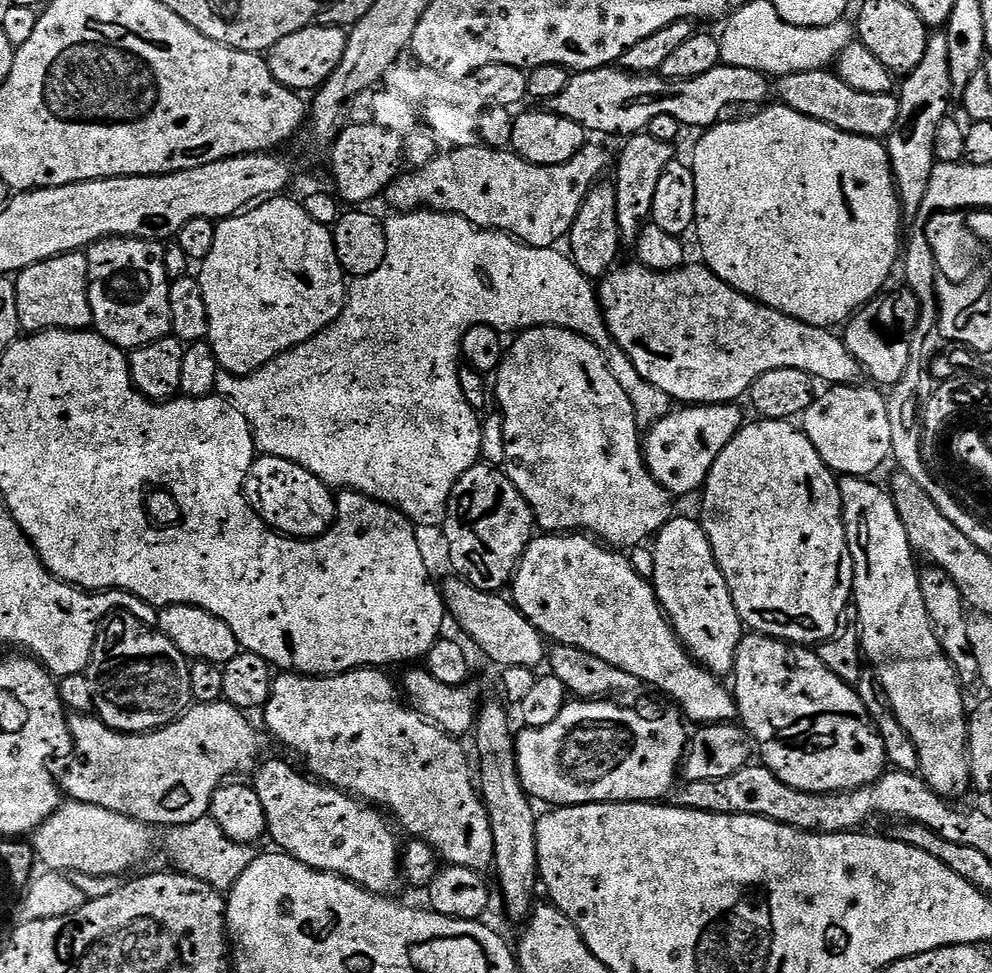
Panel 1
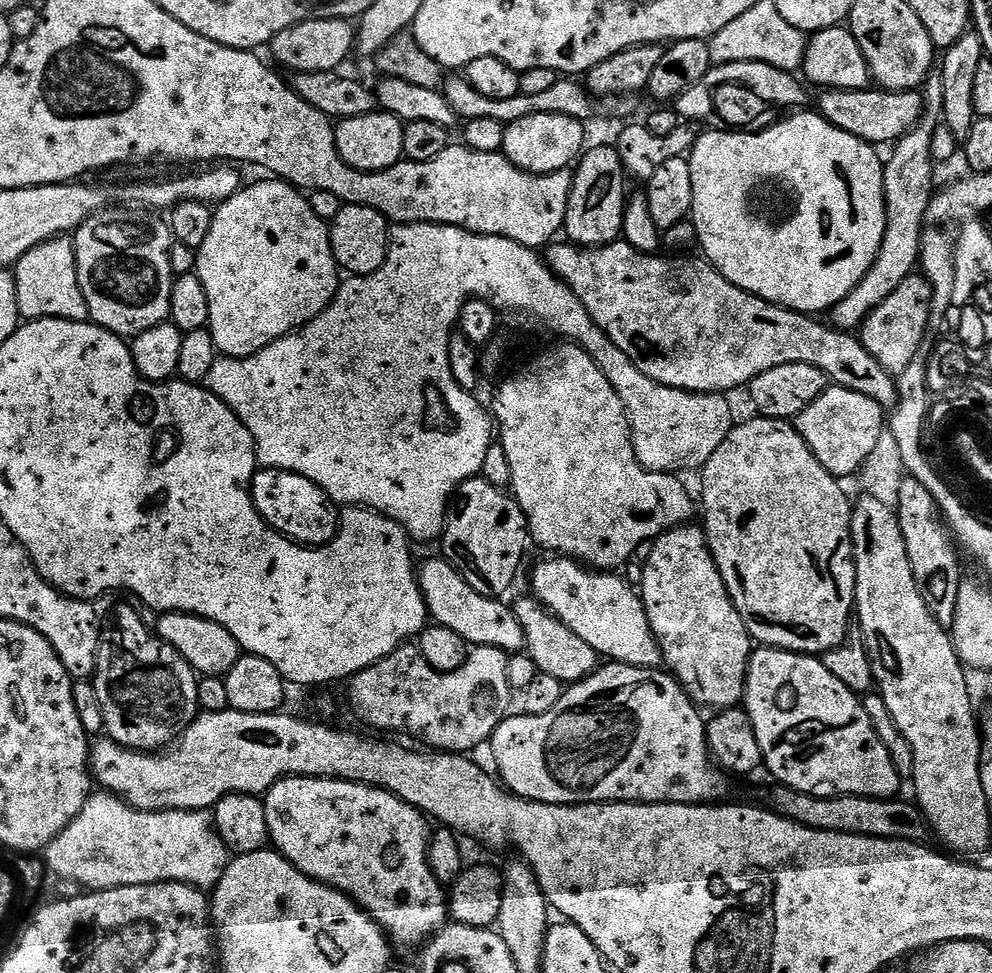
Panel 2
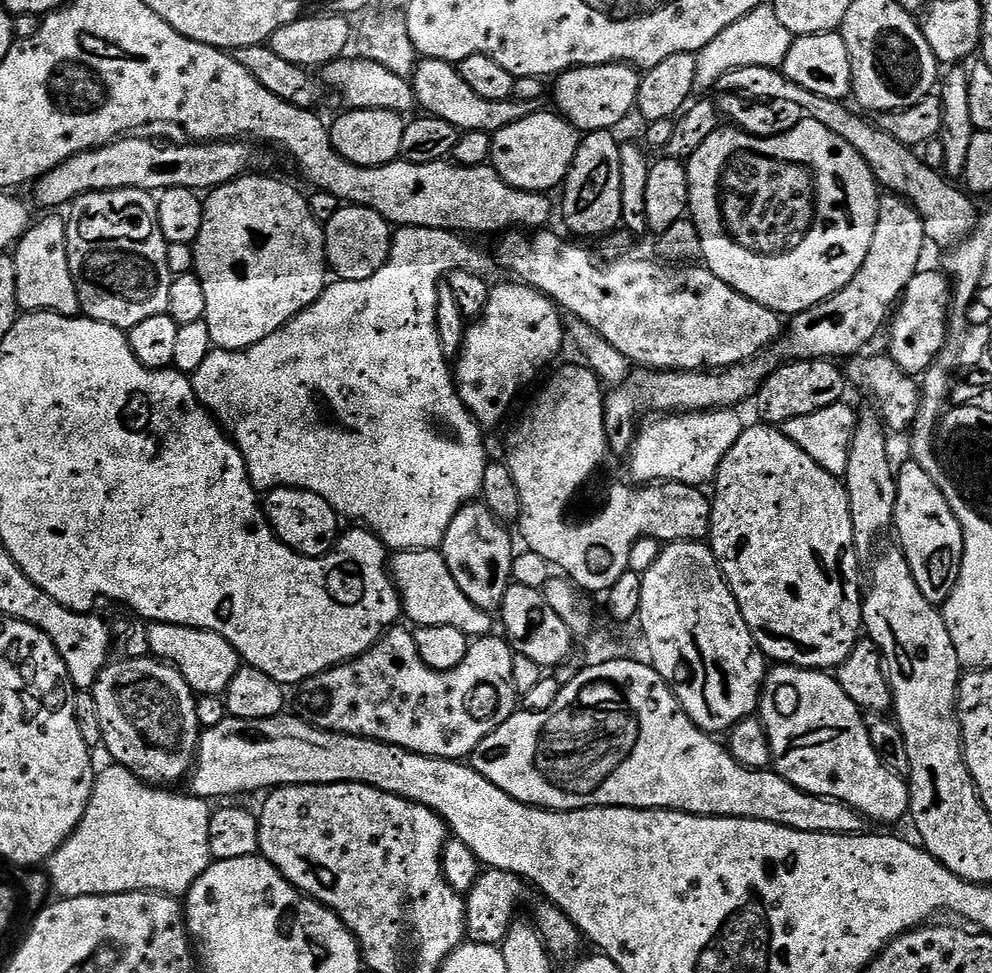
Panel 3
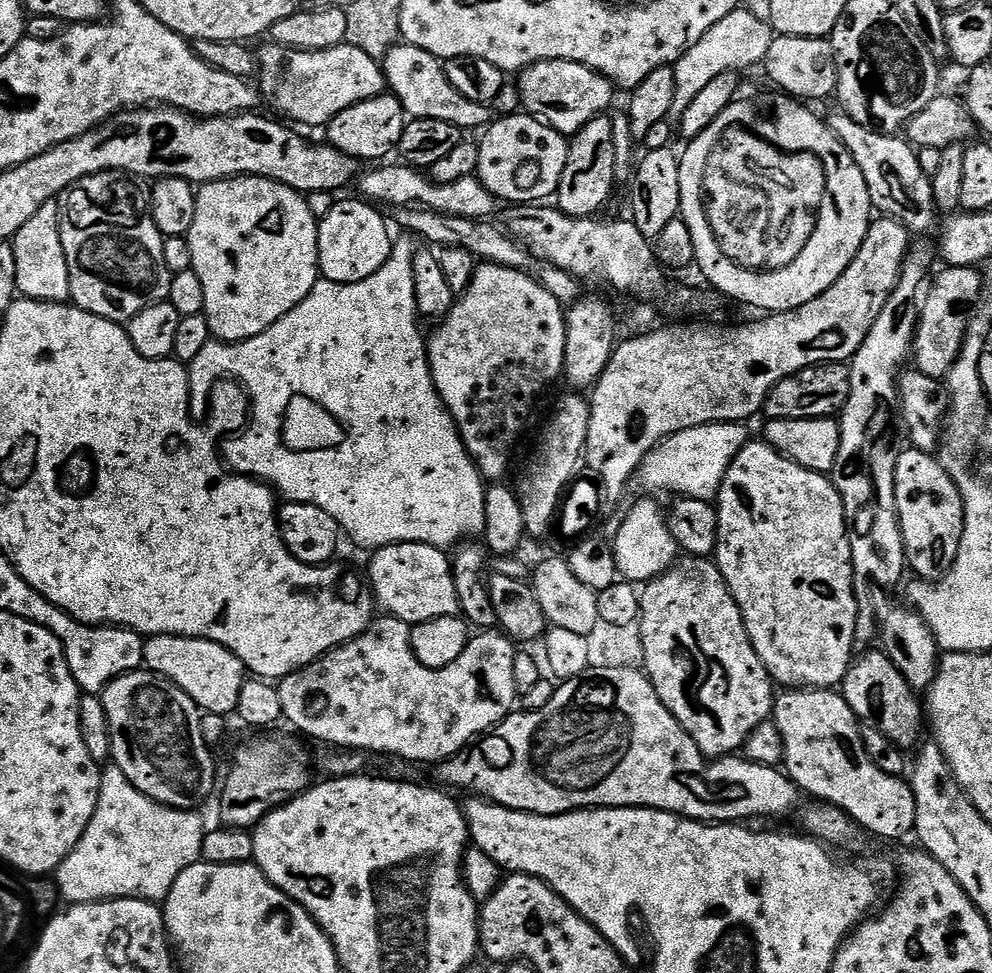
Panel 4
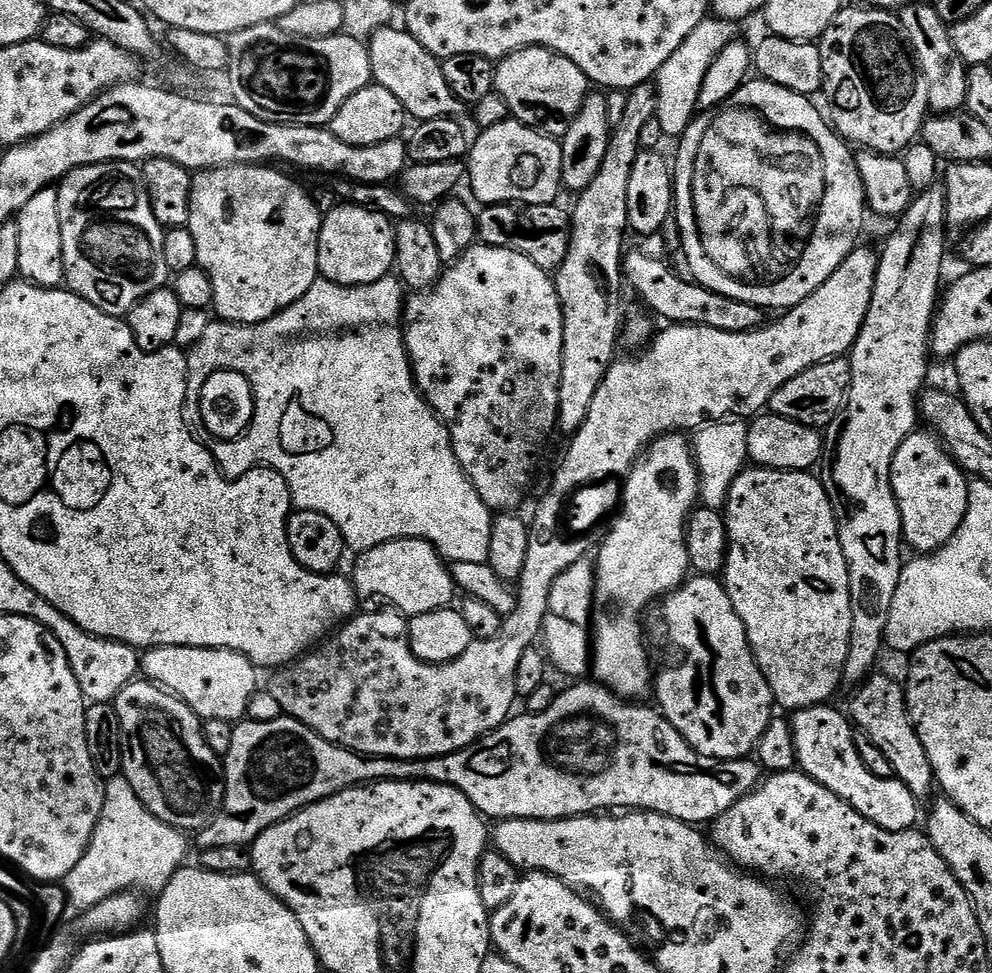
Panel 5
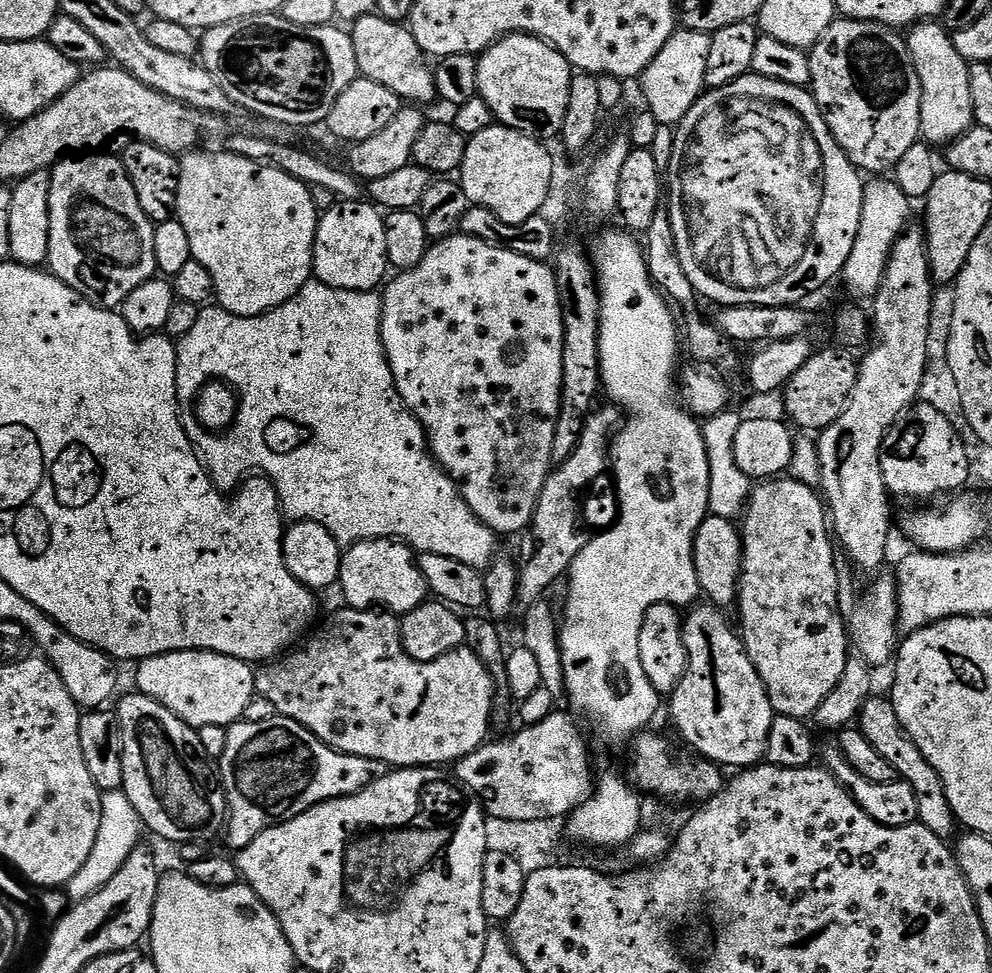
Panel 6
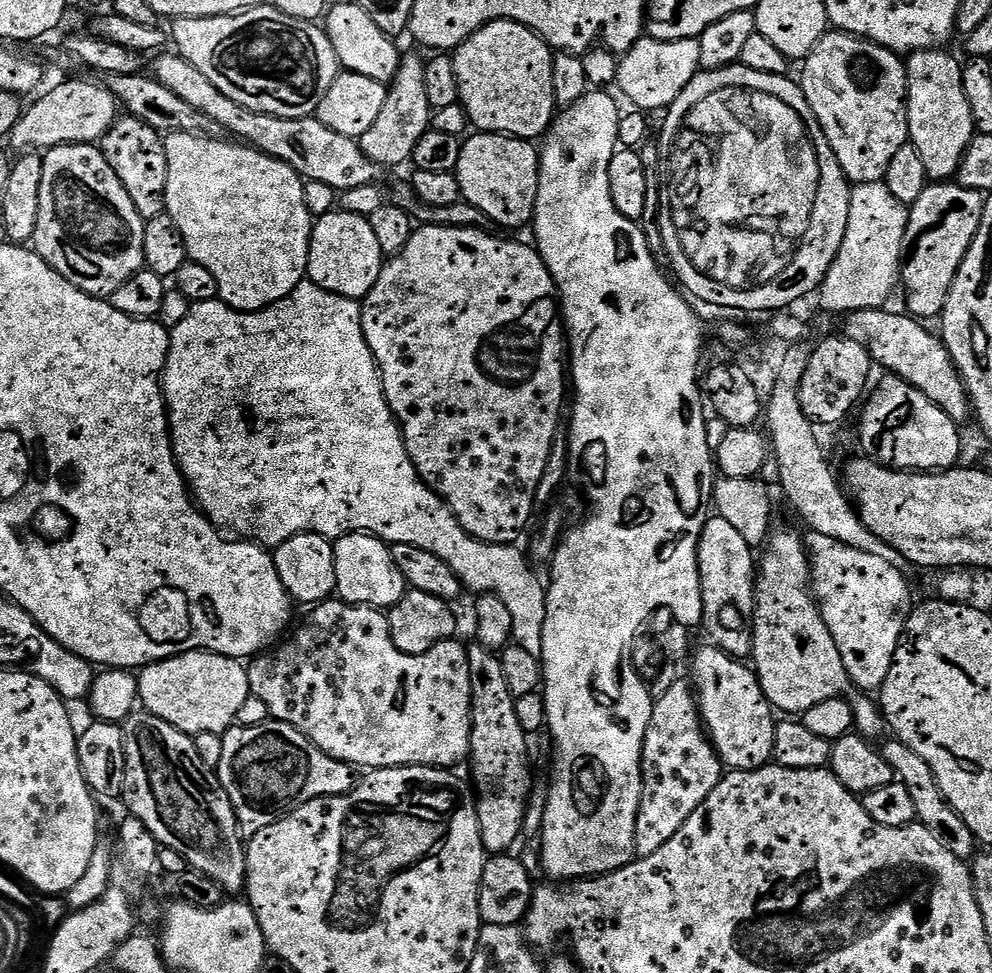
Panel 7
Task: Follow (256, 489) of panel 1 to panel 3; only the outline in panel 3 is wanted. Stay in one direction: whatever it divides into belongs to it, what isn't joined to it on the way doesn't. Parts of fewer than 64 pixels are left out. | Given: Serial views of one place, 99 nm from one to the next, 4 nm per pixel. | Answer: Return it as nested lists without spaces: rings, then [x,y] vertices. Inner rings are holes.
[[[273,488],[263,497],[262,507],[268,525],[286,547],[300,556],[324,556],[336,546],[342,535],[341,517],[318,494],[301,488]]]

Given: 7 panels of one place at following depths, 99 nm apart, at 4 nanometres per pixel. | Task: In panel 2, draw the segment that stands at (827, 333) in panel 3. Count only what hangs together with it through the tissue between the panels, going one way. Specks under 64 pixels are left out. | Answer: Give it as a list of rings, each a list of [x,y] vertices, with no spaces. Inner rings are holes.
[[[933,74],[924,81],[922,85],[922,95],[924,97],[924,115],[921,116],[919,122],[907,132],[902,139],[891,145],[890,152],[892,157],[884,160],[884,197],[886,198],[886,234],[884,241],[880,247],[880,253],[876,255],[876,260],[870,266],[870,270],[866,274],[866,278],[858,285],[857,288],[846,298],[842,298],[842,302],[838,302],[836,307],[831,309],[831,323],[841,330],[856,330],[863,324],[877,306],[890,294],[894,294],[894,290],[898,290],[898,286],[902,286],[902,282],[907,276],[913,275],[917,271],[920,263],[920,246],[924,242],[924,219],[926,218],[926,210],[930,206],[934,195],[934,187],[932,188],[932,168],[934,169],[934,161],[930,154],[930,138],[934,134],[934,130],[938,127],[938,120],[942,113],[942,78],[939,74]]]

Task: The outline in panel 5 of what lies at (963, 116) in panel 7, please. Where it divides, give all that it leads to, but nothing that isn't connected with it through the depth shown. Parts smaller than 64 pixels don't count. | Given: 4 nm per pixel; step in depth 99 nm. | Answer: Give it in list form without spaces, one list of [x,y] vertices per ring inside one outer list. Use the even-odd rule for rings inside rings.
[[[910,2],[899,9],[898,15],[912,48],[916,51],[916,65],[922,70],[922,78],[926,78],[929,109],[936,114],[961,111],[966,98],[968,68],[964,59],[954,50],[949,25],[944,24],[942,18],[938,18],[938,10],[931,3]]]

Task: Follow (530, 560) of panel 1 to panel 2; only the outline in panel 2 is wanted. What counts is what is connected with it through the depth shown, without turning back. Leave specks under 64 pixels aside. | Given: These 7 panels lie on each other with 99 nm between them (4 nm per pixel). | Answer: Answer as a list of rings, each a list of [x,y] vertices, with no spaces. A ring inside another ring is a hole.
[[[544,559],[548,560],[542,561],[532,572],[531,595],[582,638],[586,646],[593,648],[597,657],[639,668],[661,667],[660,647],[650,630],[643,599],[633,585],[631,588],[620,574],[589,570],[574,560]]]

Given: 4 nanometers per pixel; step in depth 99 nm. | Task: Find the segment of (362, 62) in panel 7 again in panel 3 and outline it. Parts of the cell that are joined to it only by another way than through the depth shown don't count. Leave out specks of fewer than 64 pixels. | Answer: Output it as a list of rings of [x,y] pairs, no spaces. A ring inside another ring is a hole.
[[[421,59],[410,77],[410,83],[416,95],[417,105],[427,115],[437,116],[450,122],[455,128],[459,128],[461,133],[487,132],[494,134],[522,118],[534,115],[542,108],[539,100],[522,102],[513,98],[502,102],[490,102],[486,98],[478,98],[478,94],[474,94],[474,90],[470,90],[470,86],[466,86],[466,82],[462,82],[459,67],[448,64],[445,60]]]

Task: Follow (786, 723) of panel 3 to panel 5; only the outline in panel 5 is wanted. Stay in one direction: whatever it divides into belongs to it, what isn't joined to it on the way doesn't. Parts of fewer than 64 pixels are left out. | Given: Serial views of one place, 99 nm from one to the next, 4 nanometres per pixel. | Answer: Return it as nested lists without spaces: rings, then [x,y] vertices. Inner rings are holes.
[[[831,703],[819,704],[813,708],[804,708],[791,717],[790,723],[796,747],[796,762],[799,771],[805,772],[814,782],[826,786],[842,802],[854,806],[862,818],[882,826],[882,830],[891,832],[911,832],[917,827],[916,819],[920,816],[921,801],[910,794],[908,787],[895,778],[874,778],[866,770],[866,762],[854,746],[854,725],[847,715],[832,708]]]

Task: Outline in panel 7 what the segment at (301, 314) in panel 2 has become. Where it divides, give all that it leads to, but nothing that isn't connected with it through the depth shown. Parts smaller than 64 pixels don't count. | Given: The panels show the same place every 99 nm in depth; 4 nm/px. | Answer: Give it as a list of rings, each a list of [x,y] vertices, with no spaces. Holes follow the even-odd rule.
[[[173,132],[167,137],[169,176],[166,208],[180,224],[190,259],[202,266],[206,266],[206,270],[210,270],[218,278],[220,299],[232,308],[237,308],[240,312],[261,312],[261,310],[270,307],[274,302],[289,296],[299,284],[305,283],[308,274],[308,259],[312,253],[314,217],[312,211],[308,209],[305,177],[301,176],[296,169],[290,167],[286,162],[282,162],[273,156],[267,156],[265,152],[260,151],[258,148],[245,146],[240,142],[231,144],[228,140],[231,139],[191,136],[185,132]]]

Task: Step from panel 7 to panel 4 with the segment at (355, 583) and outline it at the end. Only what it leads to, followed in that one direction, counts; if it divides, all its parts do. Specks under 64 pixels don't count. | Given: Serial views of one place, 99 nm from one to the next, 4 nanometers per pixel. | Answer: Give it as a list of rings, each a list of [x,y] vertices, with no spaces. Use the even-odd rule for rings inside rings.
[[[391,544],[385,548],[377,548],[371,553],[372,561],[368,564],[366,580],[372,589],[375,603],[384,607],[383,611],[389,616],[406,622],[409,626],[430,622],[434,618],[460,616],[458,590],[454,590],[452,577],[452,561],[449,553],[442,548],[429,544]]]

